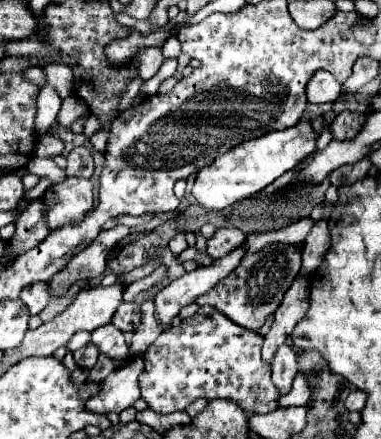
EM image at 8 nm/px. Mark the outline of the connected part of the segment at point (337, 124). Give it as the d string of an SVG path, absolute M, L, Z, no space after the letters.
M357 111L339 113L337 119L331 125L333 127L333 139L335 141L343 141L343 139L355 137L363 123L365 123L365 115L363 113L357 113Z

